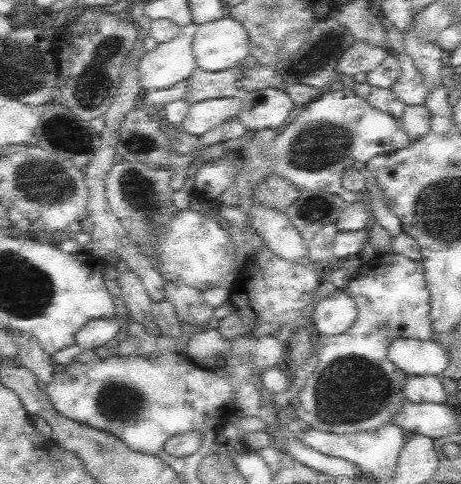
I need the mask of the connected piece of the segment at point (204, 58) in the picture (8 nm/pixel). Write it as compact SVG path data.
M229 16L219 18L217 22L205 22L203 26L197 26L193 34L193 56L197 66L207 72L221 72L221 70L235 68L243 58L249 58L247 32L237 20Z

